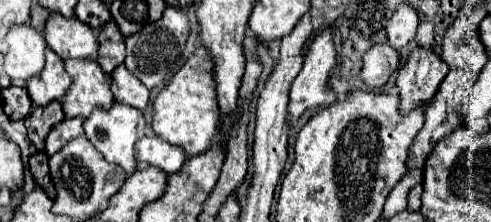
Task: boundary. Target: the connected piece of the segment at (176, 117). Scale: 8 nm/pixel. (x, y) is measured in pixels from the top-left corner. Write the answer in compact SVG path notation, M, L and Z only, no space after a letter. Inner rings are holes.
M197 46L195 54L189 56L185 66L173 76L171 84L159 92L153 102L153 132L185 148L189 156L207 152L213 146L217 126L221 122L221 112L217 104L217 82L213 76L213 58L207 54L205 46Z

